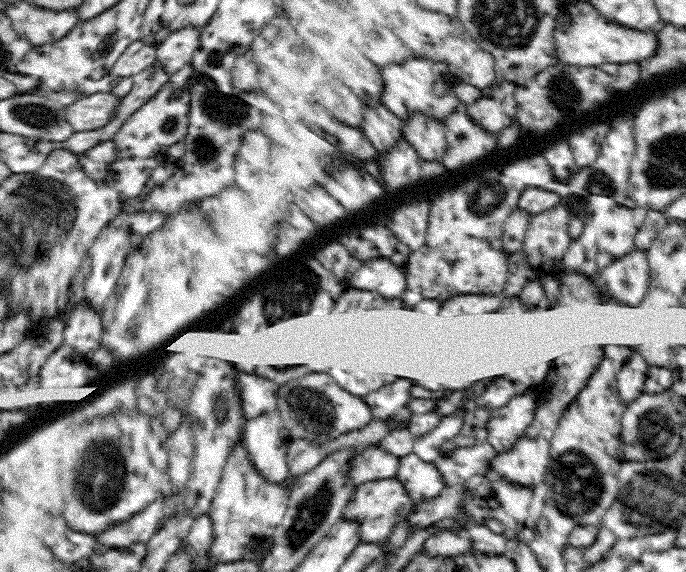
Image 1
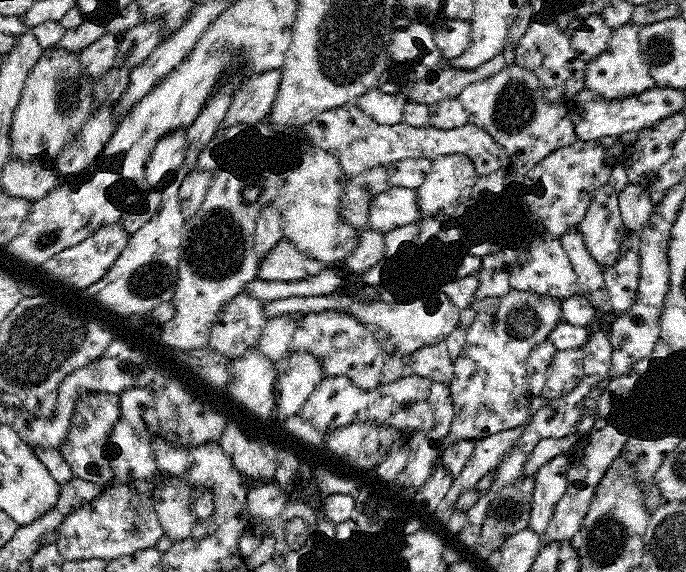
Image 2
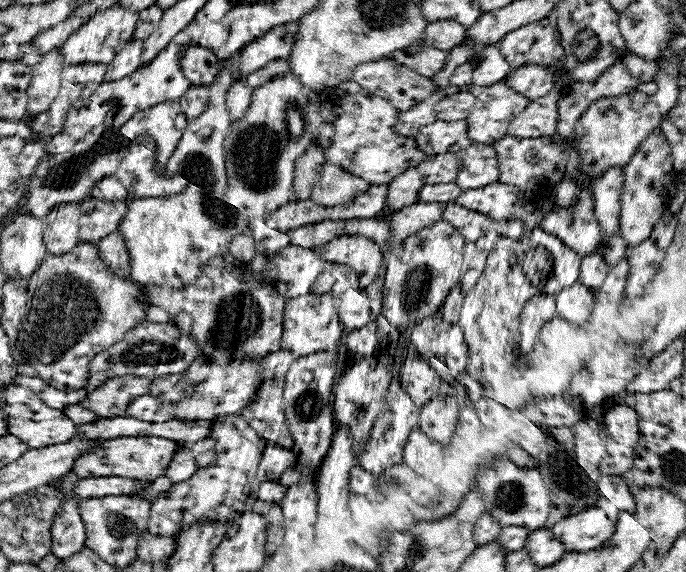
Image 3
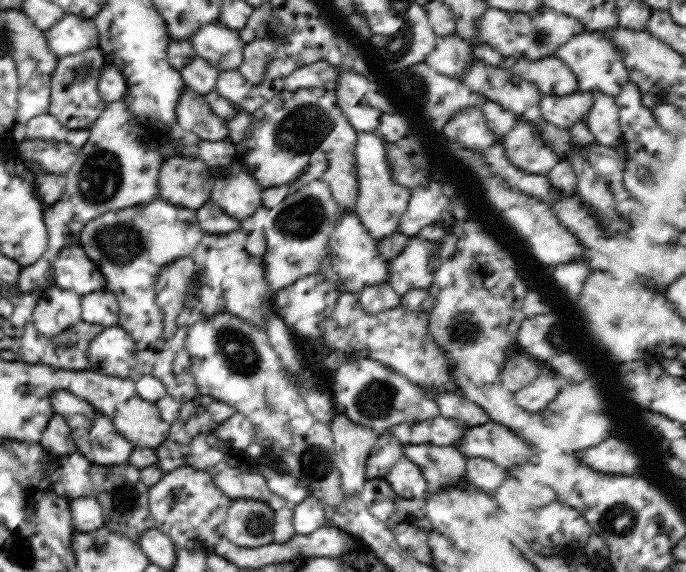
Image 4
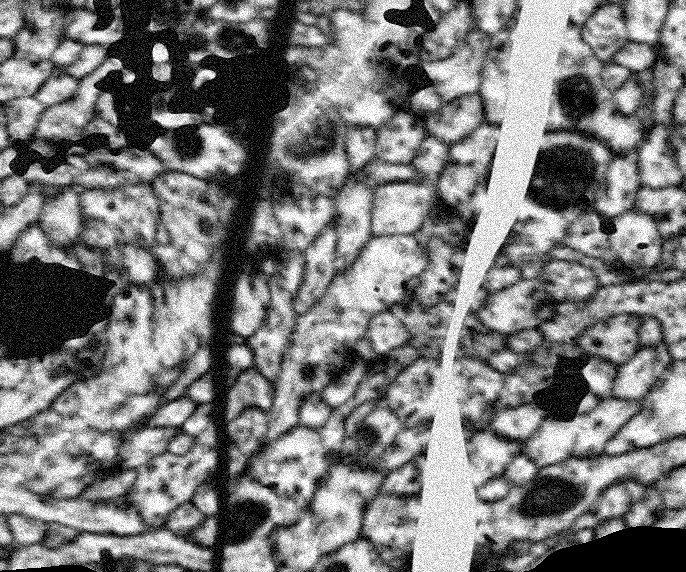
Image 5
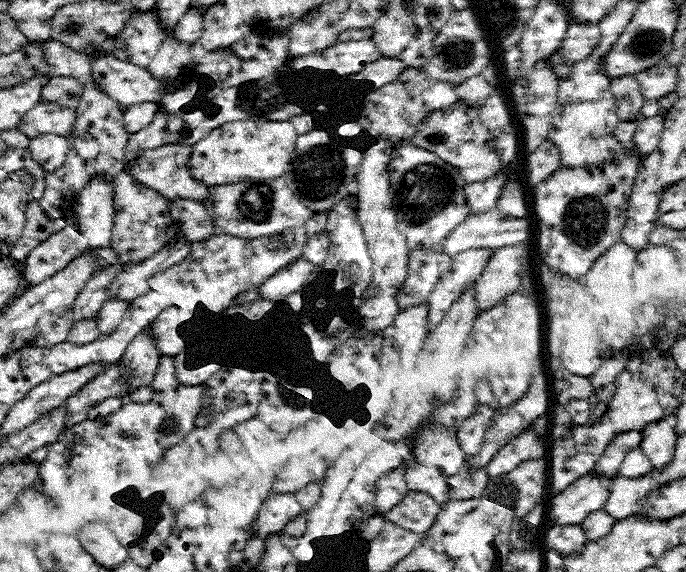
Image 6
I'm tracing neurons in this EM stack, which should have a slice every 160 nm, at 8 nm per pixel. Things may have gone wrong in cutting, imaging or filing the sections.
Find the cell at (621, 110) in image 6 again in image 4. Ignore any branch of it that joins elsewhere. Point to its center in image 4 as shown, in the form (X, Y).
(74, 102)

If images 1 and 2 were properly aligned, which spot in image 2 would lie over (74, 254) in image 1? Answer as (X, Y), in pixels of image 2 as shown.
(92, 356)

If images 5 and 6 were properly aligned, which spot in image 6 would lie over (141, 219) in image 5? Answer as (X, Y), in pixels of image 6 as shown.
(201, 292)

